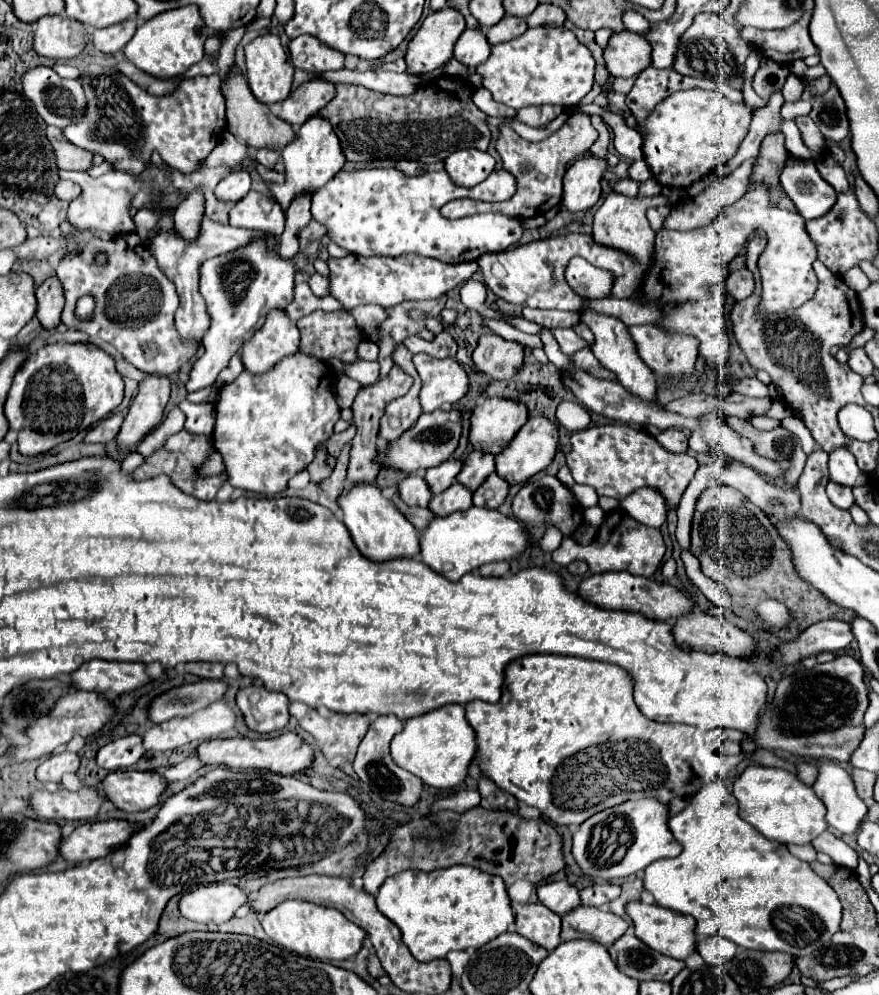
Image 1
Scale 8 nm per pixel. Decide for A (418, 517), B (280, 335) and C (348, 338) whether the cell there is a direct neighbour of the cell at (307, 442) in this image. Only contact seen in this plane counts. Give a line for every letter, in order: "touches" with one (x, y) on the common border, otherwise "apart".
A: apart
B: touches (272, 367)
C: touches (313, 356)

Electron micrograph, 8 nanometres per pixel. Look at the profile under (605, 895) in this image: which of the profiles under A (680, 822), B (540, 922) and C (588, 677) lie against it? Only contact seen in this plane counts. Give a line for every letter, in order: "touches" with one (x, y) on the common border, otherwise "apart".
A: apart
B: apart
C: apart

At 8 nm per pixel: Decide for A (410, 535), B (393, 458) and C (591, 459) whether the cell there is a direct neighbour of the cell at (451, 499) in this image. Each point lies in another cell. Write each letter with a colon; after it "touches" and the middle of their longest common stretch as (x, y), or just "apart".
A: apart
B: apart
C: apart

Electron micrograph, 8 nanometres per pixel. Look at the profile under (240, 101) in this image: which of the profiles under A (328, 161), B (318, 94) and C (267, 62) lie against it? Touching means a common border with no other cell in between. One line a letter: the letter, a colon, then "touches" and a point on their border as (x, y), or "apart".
A: touches (291, 140)
B: touches (285, 120)
C: touches (254, 94)

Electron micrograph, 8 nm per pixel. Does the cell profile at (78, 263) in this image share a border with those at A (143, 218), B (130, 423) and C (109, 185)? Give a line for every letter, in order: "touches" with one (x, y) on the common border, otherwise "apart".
A: touches (139, 236)
B: touches (157, 373)
C: touches (124, 232)

